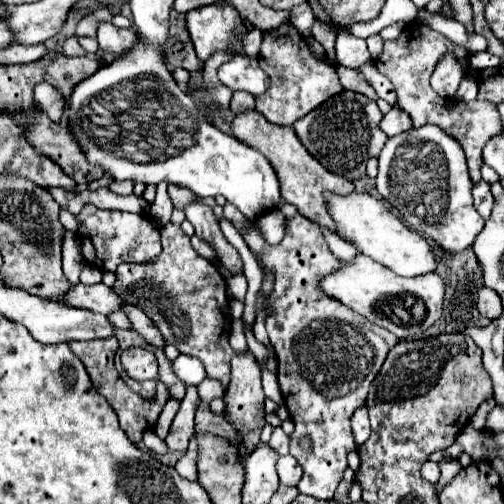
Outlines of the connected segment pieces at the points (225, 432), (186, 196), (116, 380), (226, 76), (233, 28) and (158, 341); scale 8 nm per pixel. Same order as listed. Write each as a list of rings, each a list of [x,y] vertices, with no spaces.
[[[200,403],[195,413],[195,430],[196,432],[210,432],[216,436],[224,436],[230,438],[232,436],[232,428],[226,424],[226,420],[222,416],[212,414],[208,404]]]
[[[170,184],[170,186],[168,186],[168,194],[170,194],[170,200],[172,200],[174,208],[184,208],[186,204],[194,201],[205,202],[205,200],[201,198],[196,198],[190,190],[186,190],[186,188],[182,188],[182,186],[176,186],[176,184]]]
[[[114,338],[114,340],[88,340],[88,342],[70,342],[68,344],[70,346],[70,350],[74,350],[74,354],[82,360],[82,364],[86,366],[86,370],[88,370],[88,374],[90,374],[90,380],[92,380],[92,384],[94,384],[94,388],[96,388],[96,392],[100,394],[100,396],[104,396],[106,398],[106,402],[114,408],[114,412],[118,414],[118,420],[120,420],[120,426],[122,426],[122,430],[128,434],[128,438],[134,442],[134,444],[138,444],[138,442],[142,442],[142,436],[144,436],[144,432],[146,430],[152,430],[154,426],[156,426],[156,422],[158,422],[158,416],[160,416],[160,412],[162,412],[162,408],[164,408],[164,404],[168,402],[168,390],[166,388],[162,388],[164,384],[162,382],[158,382],[158,398],[154,400],[154,402],[148,402],[148,400],[142,400],[136,392],[132,392],[128,386],[126,386],[126,382],[120,378],[120,374],[118,374],[118,370],[116,370],[116,366],[114,366],[114,354],[116,354],[116,350],[118,350],[118,340]]]
[[[236,56],[218,68],[218,78],[230,90],[244,90],[260,96],[268,90],[270,78],[258,66],[258,60],[246,60],[246,56]]]
[[[234,6],[194,8],[186,14],[186,28],[194,44],[196,56],[204,62],[216,50],[236,48],[242,52],[242,34],[246,28]]]
[[[130,306],[130,316],[128,316],[130,320],[132,320],[132,326],[134,326],[134,330],[138,330],[138,334],[142,334],[144,338],[146,338],[146,342],[148,344],[152,344],[152,346],[158,346],[158,348],[164,348],[166,346],[166,342],[164,342],[164,338],[162,338],[162,334],[160,334],[160,330],[156,328],[156,324],[144,314],[144,310],[142,308],[136,308],[136,306]]]

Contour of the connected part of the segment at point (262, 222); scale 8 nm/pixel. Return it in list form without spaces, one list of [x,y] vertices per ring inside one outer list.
[[[274,210],[274,212],[268,212],[266,216],[260,216],[256,224],[270,244],[278,244],[284,238],[284,214],[280,210]]]

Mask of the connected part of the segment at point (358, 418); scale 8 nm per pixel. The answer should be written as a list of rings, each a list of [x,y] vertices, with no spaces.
[[[362,406],[354,412],[354,416],[352,416],[352,434],[354,434],[356,446],[360,446],[370,436],[370,420],[368,420],[366,406]]]

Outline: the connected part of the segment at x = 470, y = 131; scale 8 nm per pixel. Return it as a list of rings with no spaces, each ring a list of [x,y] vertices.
[[[414,20],[412,24],[406,24],[406,28],[402,30],[402,34],[396,40],[388,42],[388,56],[406,56],[406,64],[404,64],[404,60],[388,64],[388,80],[394,84],[394,90],[398,94],[397,107],[410,114],[414,128],[418,128],[422,124],[438,124],[442,130],[450,132],[450,136],[454,136],[462,144],[466,158],[468,158],[470,178],[474,184],[478,184],[482,180],[480,178],[482,148],[492,136],[502,134],[502,122],[500,122],[500,114],[498,114],[494,102],[476,99],[463,103],[454,98],[442,98],[432,89],[430,76],[434,72],[434,64],[438,64],[438,60],[442,56],[446,56],[448,52],[454,54],[462,64],[466,64],[468,50],[464,46],[454,44],[444,34],[434,32],[424,22]]]

